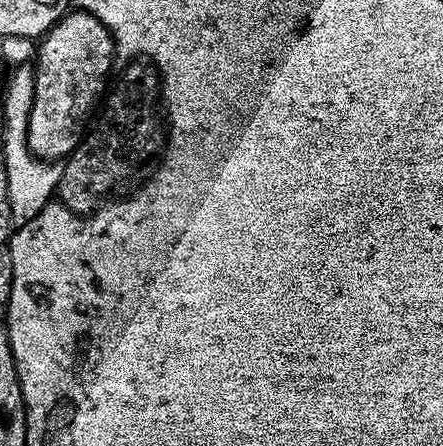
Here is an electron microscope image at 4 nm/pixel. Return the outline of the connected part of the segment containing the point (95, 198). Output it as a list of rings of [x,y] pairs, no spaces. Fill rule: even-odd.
[[[132,60],[125,66],[128,67],[125,68],[124,75],[117,80],[113,90],[111,87],[107,91],[103,99],[100,119],[98,114],[62,166],[58,201],[67,210],[73,210],[81,216],[91,214],[111,195],[108,193],[115,186],[134,177],[162,150],[162,122],[158,117],[160,75],[144,60]]]

